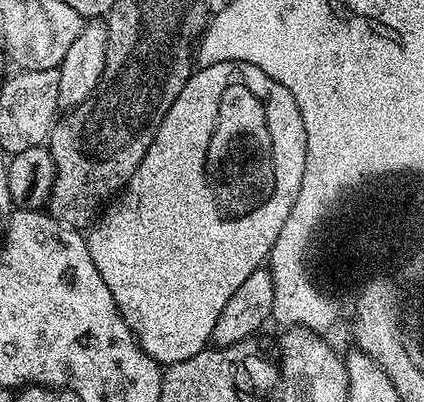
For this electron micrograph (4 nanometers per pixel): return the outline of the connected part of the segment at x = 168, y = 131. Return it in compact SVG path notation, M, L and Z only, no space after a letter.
M221 62L195 69L184 88L180 88L180 96L172 100L172 108L168 108L168 116L164 116L163 122L162 134L156 132L152 140L154 150L144 152L140 168L136 168L121 193L101 211L100 220L93 223L85 240L92 264L96 264L96 272L100 272L104 284L110 286L112 300L116 300L120 316L142 344L144 352L167 367L180 360L188 360L211 345L209 334L212 328L216 328L216 320L220 320L224 304L228 304L232 292L236 292L236 288L240 288L240 284L259 269L256 266L258 258L266 255L266 246L270 246L270 242L275 242L274 234L278 234L282 218L288 217L290 202L294 202L294 196L300 192L300 180L304 180L304 164L308 160L308 135L304 132L304 119L300 116L300 108L296 108L292 92L288 92L284 84L272 80L268 72L256 68L256 64L231 66L231 63Z

